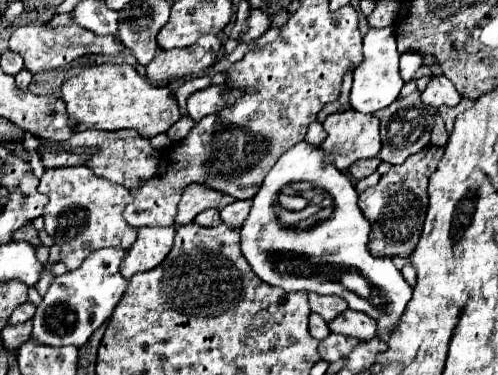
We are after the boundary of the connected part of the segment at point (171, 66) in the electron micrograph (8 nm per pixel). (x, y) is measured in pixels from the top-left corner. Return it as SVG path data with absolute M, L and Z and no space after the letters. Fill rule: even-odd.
M216 35L202 37L198 43L184 49L158 51L146 67L146 77L150 81L170 81L186 75L202 75L214 65L218 51L220 41Z

